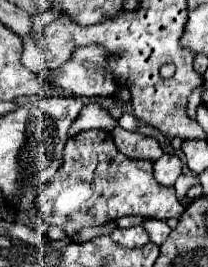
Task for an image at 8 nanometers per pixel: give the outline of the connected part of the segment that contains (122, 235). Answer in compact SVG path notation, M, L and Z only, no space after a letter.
M138 225L138 227L128 227L128 229L114 229L110 235L118 245L122 247L142 247L148 239L148 233Z

